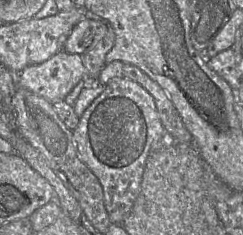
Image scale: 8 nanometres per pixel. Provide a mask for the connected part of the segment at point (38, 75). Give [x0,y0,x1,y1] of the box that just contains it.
[16,50,85,103]

